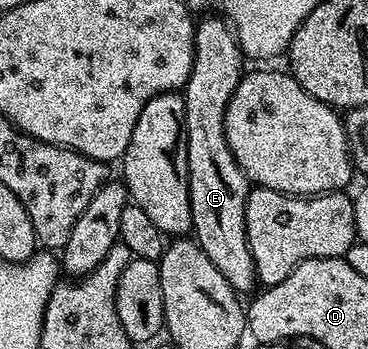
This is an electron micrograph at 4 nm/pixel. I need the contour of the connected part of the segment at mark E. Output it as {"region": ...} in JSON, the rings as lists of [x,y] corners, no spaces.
{"region":[[[205,16],[193,32],[193,71],[183,87],[185,139],[191,192],[192,237],[207,252],[211,264],[223,272],[227,284],[238,292],[258,285],[255,260],[247,244],[245,205],[251,183],[239,168],[225,135],[227,104],[241,83],[243,55],[233,27],[221,16]]]}

